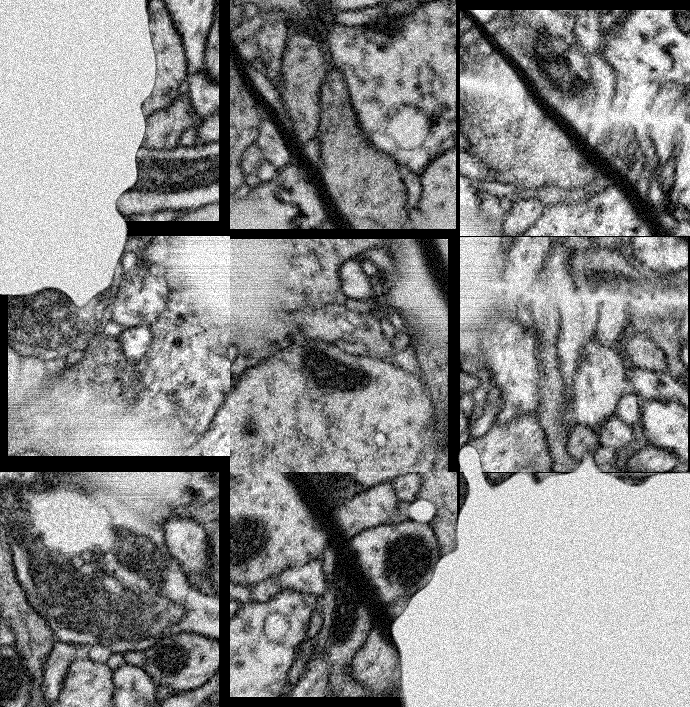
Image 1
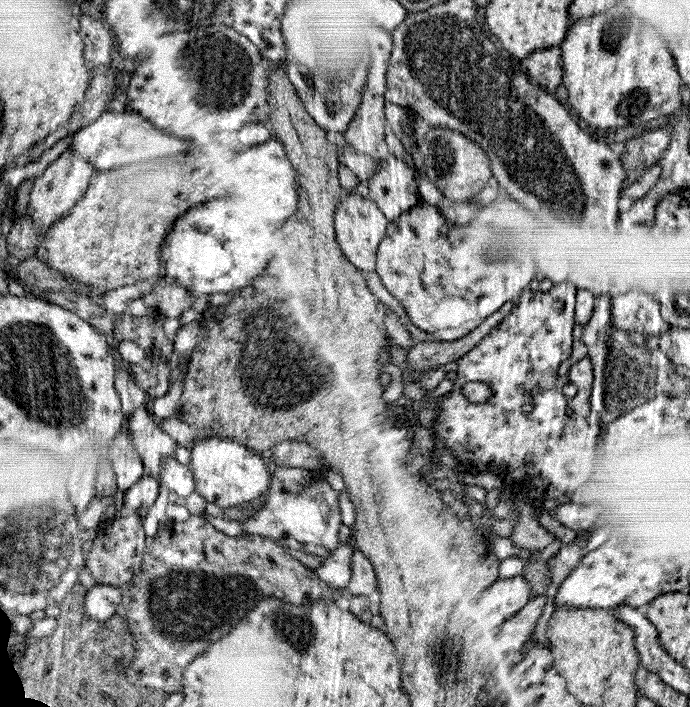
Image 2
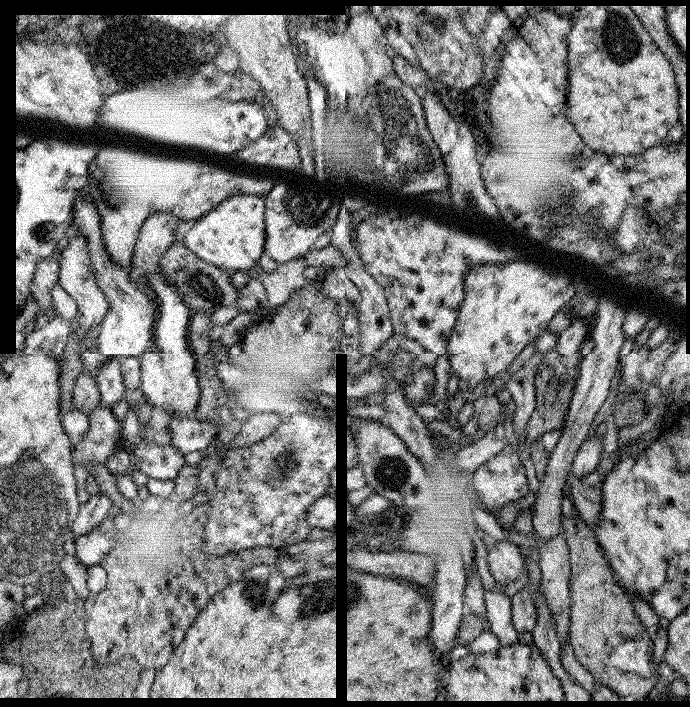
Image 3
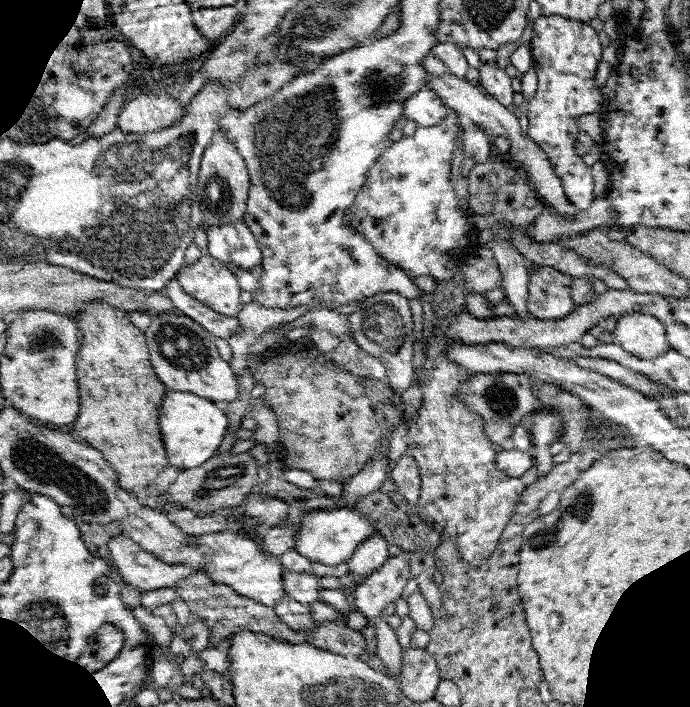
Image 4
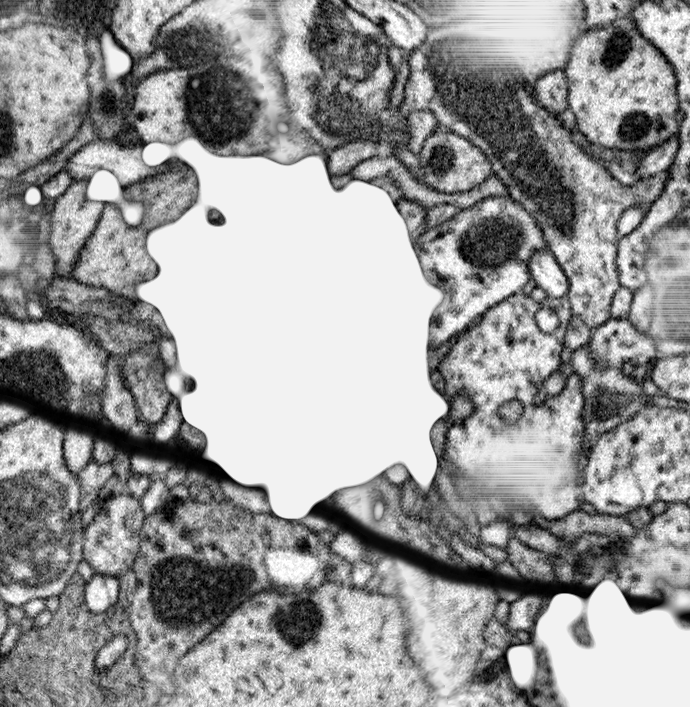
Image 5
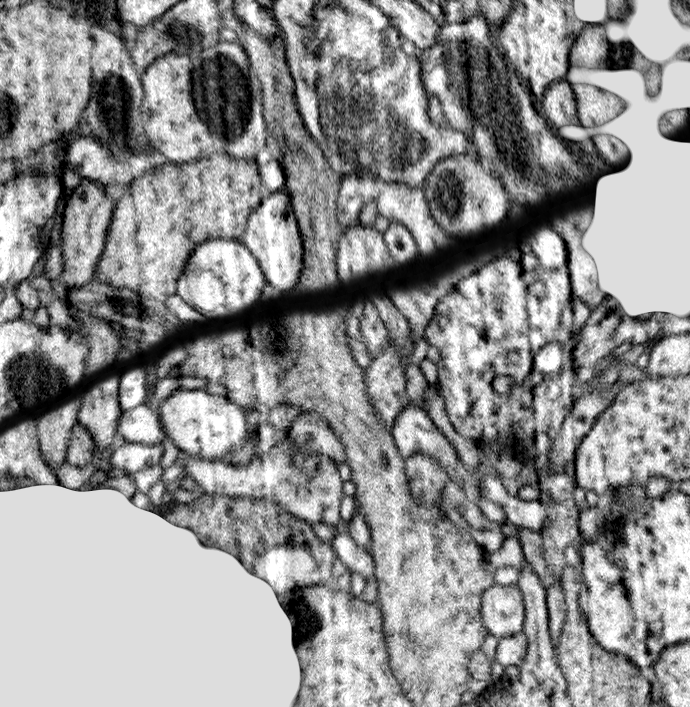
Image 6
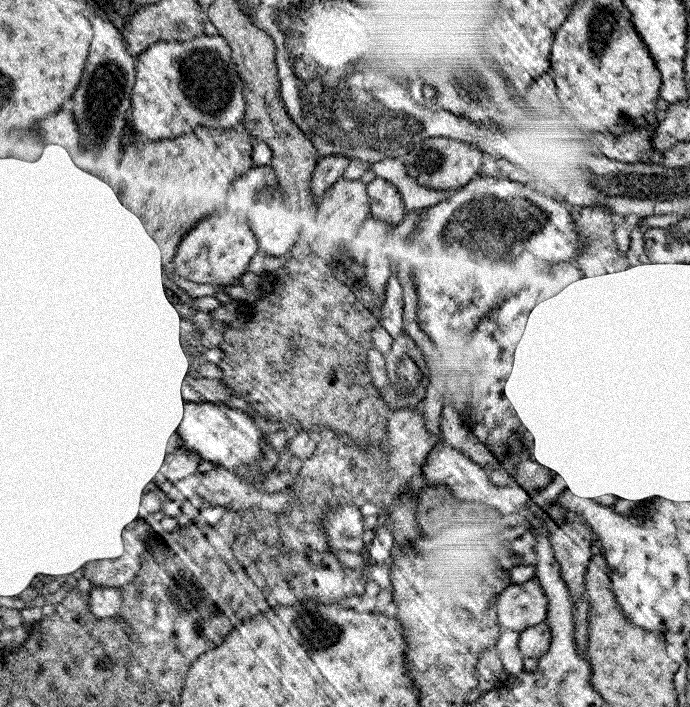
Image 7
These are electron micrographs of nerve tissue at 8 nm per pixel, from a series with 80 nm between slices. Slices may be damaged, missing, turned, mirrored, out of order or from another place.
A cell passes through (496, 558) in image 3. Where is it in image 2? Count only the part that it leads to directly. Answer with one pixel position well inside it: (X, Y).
(503, 600)

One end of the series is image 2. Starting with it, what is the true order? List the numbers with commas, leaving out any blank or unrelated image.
2, 5, 6, 7, 1, 4, 3

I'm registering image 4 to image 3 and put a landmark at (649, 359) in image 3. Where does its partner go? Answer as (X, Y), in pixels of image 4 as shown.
(546, 108)

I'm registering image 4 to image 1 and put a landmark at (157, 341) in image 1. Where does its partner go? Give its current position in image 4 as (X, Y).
(457, 679)

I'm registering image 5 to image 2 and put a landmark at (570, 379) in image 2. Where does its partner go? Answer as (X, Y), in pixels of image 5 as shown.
(554, 398)

